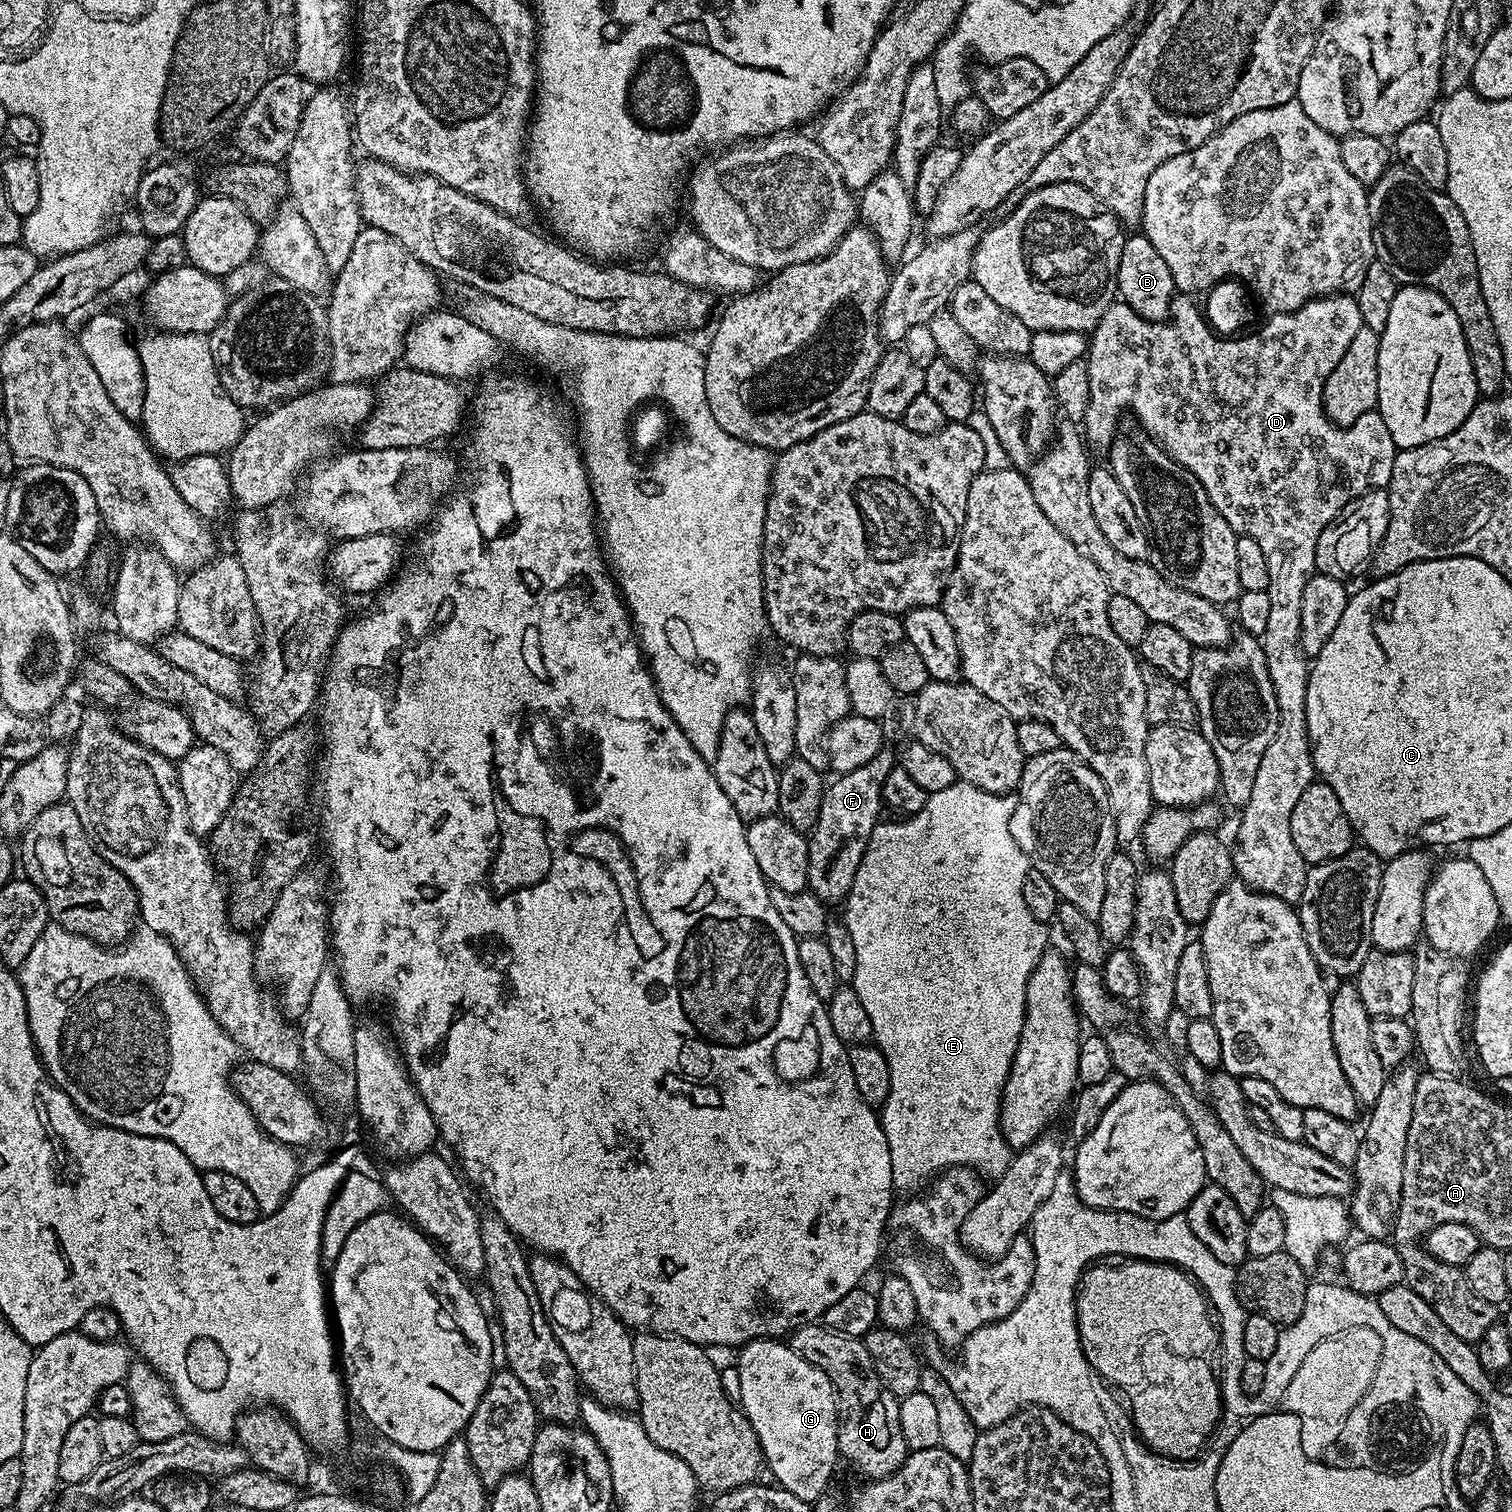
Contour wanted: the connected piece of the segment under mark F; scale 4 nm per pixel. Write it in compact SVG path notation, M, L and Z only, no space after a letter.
M881 750L870 762L858 766L858 770L837 775L836 781L824 790L817 822L808 836L808 886L807 891L823 900L825 905L839 905L847 901L858 874L858 866L868 852L868 839L876 824L881 823L880 791L890 770L898 767L898 756L889 750Z

